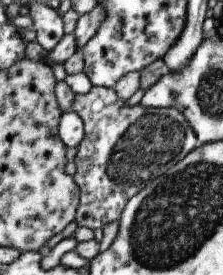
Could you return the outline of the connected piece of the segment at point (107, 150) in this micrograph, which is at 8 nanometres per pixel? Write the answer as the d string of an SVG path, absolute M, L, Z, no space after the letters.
M92 86L87 94L75 94L71 111L82 121L84 136L75 154L75 174L73 180L79 188L78 206L74 216L77 227L86 227L93 231L103 224L118 220L125 202L137 194L145 184L167 165L182 160L198 145L197 138L185 116L170 107L143 108L139 104L127 106L115 96L111 87Z

